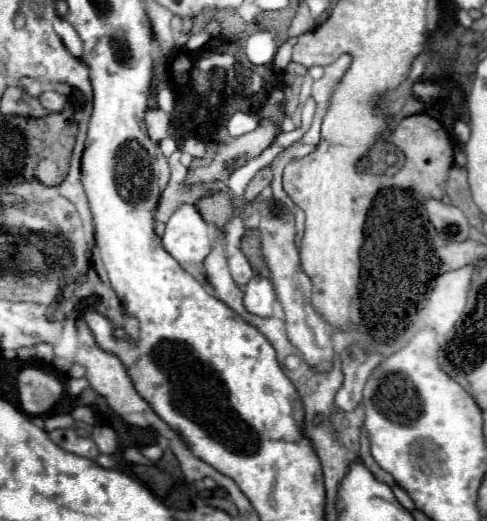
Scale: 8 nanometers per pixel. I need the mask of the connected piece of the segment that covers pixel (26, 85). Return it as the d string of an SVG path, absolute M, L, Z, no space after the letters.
M29 77L21 79L21 81L19 81L19 85L21 85L29 95L33 95L33 97L39 97L39 95L45 91L41 81L37 81L37 79L29 79Z

